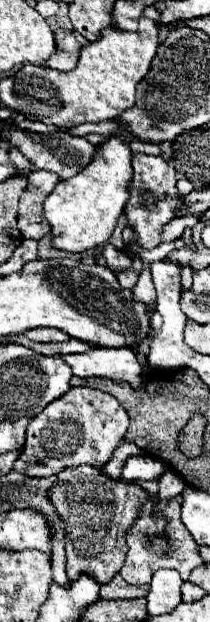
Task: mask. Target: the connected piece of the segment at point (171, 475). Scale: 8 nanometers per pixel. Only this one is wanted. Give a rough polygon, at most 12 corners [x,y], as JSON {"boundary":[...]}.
{"boundary":[[168,469],[160,477],[158,511],[168,497],[186,489],[186,481]]}

